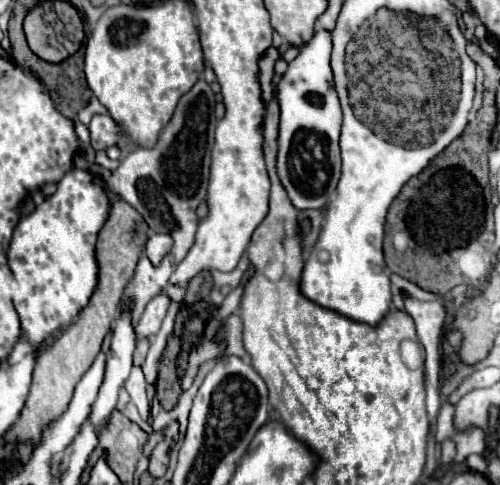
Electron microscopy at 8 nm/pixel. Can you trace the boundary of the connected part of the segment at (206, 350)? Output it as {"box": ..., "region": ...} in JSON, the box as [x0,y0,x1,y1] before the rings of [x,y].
{"box":[181,342,225,393],"region":[[[203,342],[190,353],[188,370],[181,378],[182,393],[187,391],[193,384],[201,364],[211,360],[211,358],[215,358],[215,356],[219,356],[223,346],[225,346],[225,342],[213,342],[213,344],[211,342]]]}

